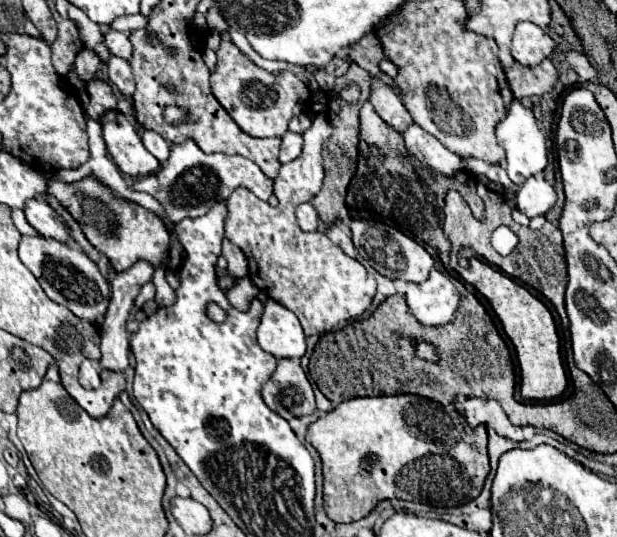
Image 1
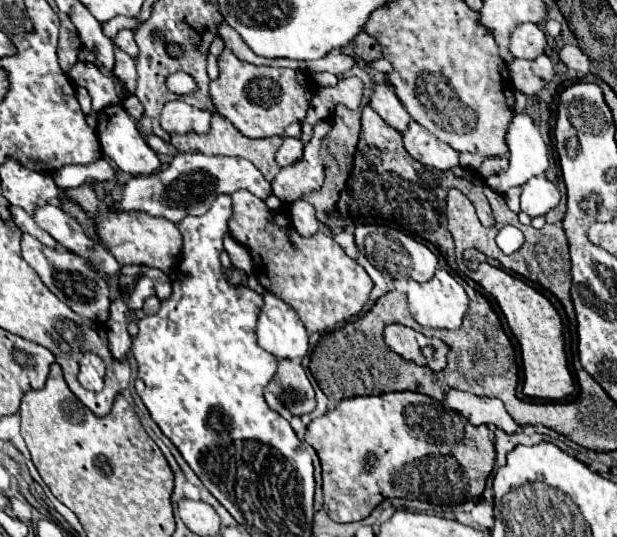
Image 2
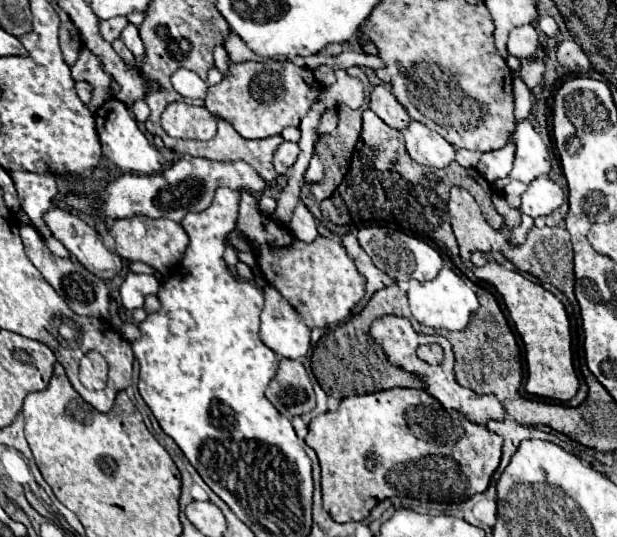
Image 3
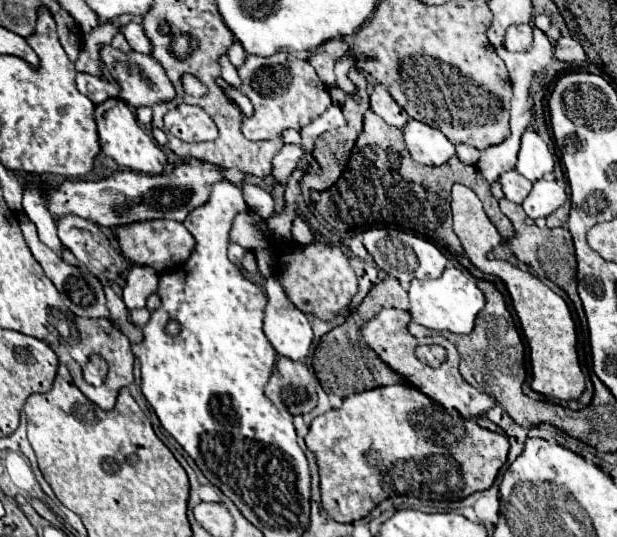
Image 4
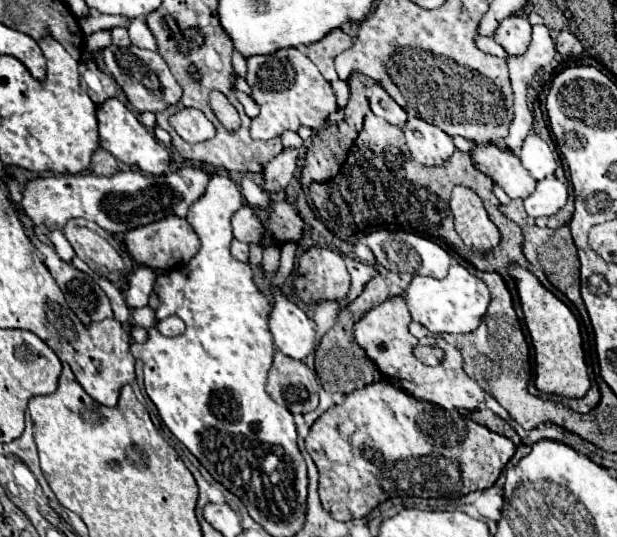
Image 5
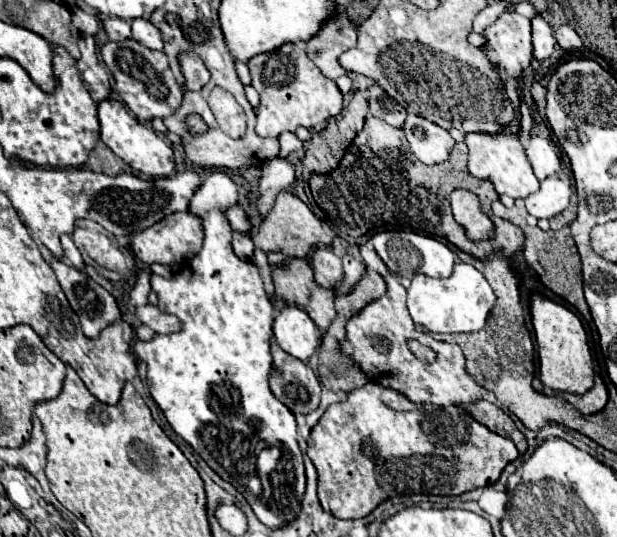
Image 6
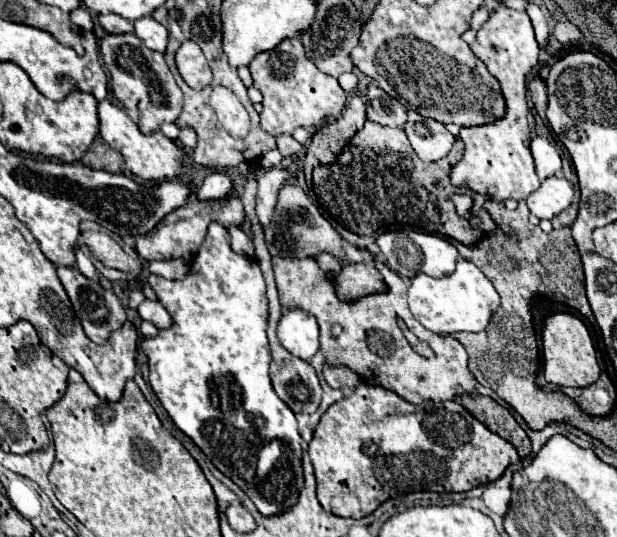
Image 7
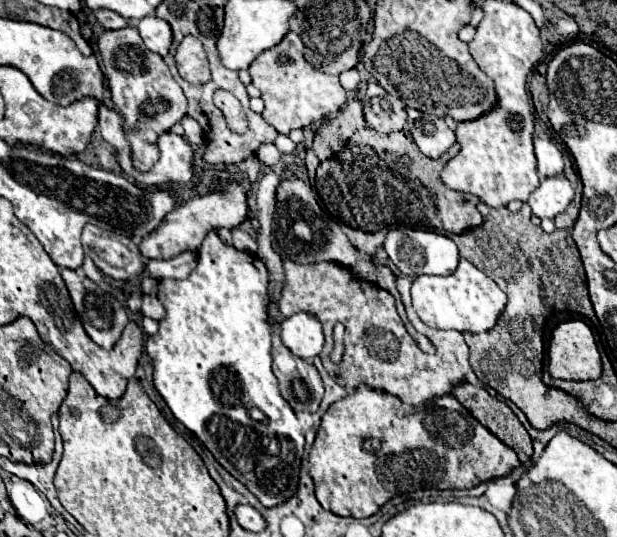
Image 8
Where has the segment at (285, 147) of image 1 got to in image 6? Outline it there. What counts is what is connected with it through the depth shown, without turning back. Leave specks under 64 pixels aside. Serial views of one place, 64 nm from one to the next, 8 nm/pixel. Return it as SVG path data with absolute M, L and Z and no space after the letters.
M284 158L266 160L262 164L262 178L260 178L258 192L256 192L256 198L258 198L256 204L258 204L258 212L262 218L268 216L268 212L274 206L276 196L282 190L286 190L292 182L294 182L294 168Z

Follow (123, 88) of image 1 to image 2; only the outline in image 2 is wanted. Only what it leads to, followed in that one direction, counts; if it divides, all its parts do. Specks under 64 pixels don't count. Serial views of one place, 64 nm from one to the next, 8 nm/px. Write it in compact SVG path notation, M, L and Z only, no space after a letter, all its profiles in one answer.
M114 48L116 52L116 66L114 66L114 76L126 82L128 90L132 92L136 86L136 64L134 58L128 56L126 52L120 52L120 48Z

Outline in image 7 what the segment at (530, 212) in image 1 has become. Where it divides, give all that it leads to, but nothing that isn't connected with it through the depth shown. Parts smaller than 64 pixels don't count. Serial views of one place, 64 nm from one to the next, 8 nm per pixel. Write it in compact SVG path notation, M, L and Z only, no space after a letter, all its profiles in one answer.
M548 178L542 182L542 186L532 192L526 200L530 212L534 216L538 216L540 220L546 218L546 220L552 220L556 214L564 212L568 208L568 204L572 202L572 196L574 196L574 190L572 190L572 184L566 180L566 178Z

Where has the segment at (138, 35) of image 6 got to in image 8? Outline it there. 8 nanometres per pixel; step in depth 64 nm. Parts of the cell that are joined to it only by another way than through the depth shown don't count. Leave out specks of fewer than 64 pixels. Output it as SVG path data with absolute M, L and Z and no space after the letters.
M146 16L138 22L138 32L152 52L160 56L168 54L172 44L172 28L166 20L160 20L158 16Z

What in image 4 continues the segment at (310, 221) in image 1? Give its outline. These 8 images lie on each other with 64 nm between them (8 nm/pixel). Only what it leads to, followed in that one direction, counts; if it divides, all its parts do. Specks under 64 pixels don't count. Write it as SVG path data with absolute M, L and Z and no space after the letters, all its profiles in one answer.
M296 216L294 224L292 224L292 236L302 246L310 244L314 240L314 234L312 234L312 230L310 230L310 226L308 226L308 222L306 222L304 216Z

